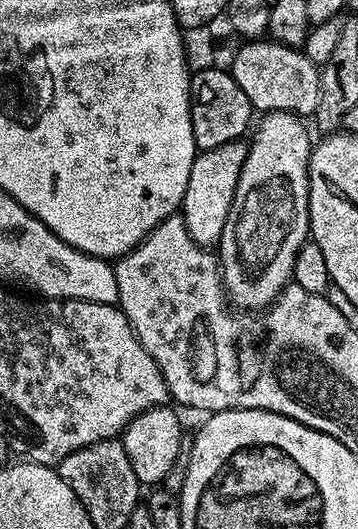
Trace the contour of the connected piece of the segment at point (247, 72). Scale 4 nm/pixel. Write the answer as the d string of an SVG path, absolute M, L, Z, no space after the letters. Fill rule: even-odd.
M271 38L241 42L241 47L232 55L230 70L238 89L246 93L246 101L257 112L289 111L301 117L315 116L320 88L320 67L303 50L277 43Z

